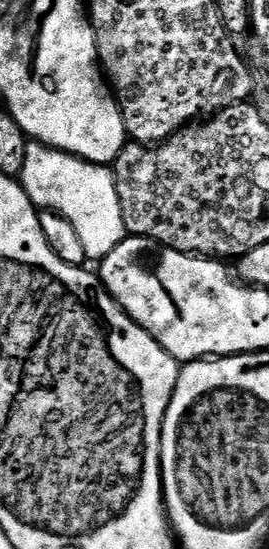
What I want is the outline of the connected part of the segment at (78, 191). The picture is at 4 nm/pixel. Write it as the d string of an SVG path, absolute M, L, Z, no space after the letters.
M33 140L26 145L19 181L38 211L52 210L63 216L63 220L70 221L83 243L86 259L106 258L127 237L117 180L109 166L96 166L93 162Z

